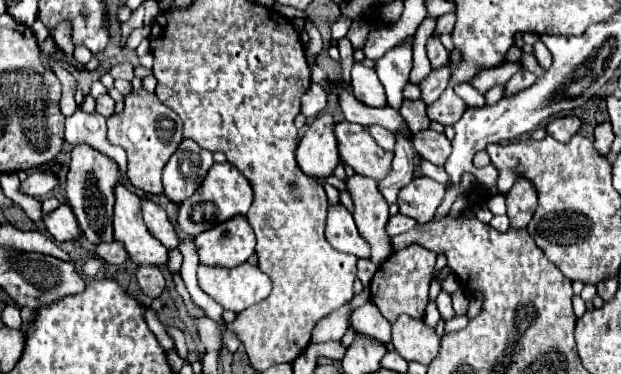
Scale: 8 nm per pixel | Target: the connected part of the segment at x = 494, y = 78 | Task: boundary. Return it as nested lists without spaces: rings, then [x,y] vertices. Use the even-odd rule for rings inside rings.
[[[504,61],[502,65],[498,67],[492,67],[492,69],[484,69],[482,73],[478,73],[478,77],[472,79],[472,85],[480,91],[480,93],[486,93],[490,87],[494,85],[506,85],[506,81],[518,73],[518,69],[522,69],[522,63],[516,61]]]

